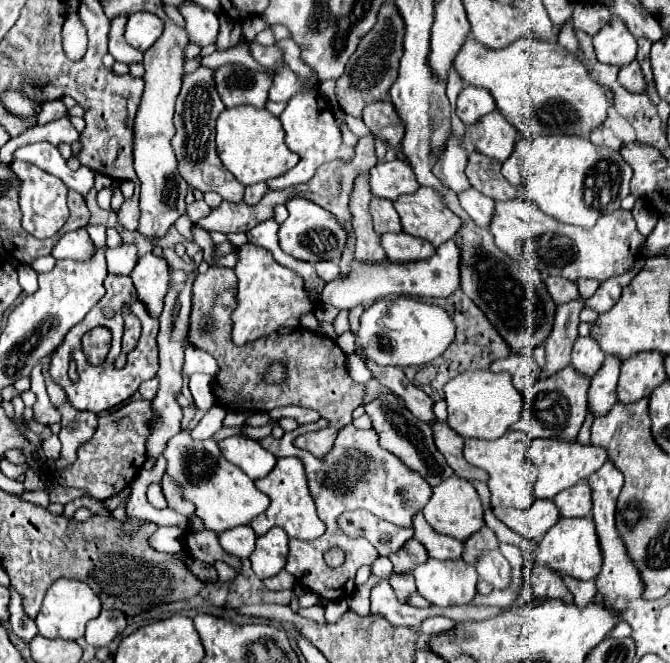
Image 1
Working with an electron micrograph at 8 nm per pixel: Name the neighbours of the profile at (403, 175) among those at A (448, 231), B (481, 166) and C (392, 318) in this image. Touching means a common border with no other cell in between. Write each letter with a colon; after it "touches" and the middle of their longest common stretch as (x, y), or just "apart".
A: touches (406, 193)
B: apart
C: apart

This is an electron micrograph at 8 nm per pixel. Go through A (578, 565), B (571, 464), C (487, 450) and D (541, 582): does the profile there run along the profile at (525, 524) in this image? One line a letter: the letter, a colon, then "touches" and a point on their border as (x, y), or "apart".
A: touches (548, 528)
B: touches (545, 499)
C: touches (515, 507)
D: apart

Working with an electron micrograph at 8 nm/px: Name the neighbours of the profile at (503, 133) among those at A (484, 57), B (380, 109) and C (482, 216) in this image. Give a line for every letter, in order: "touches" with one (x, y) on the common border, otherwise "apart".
A: touches (508, 121)
B: apart
C: apart

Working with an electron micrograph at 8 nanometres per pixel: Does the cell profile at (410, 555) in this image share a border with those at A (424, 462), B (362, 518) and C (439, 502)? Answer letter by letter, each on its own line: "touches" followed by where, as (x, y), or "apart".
A: apart
B: touches (401, 547)
C: apart

